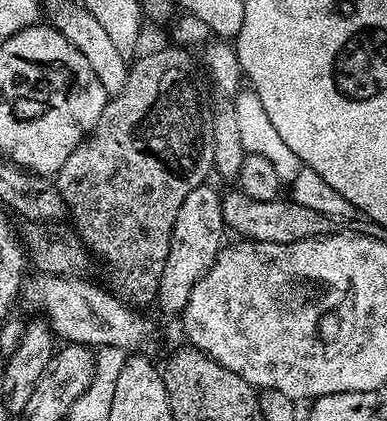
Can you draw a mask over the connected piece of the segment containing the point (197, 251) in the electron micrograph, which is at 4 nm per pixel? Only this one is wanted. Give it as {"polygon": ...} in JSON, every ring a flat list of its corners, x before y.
{"polygon":[[202,185,187,193,187,201,183,201,183,209,179,209,179,217,173,226,171,249,167,253,167,265,163,265,163,277,159,281,155,300,156,306,161,306,165,311,184,311,187,297,191,297,197,282,211,269,223,246,221,238,227,235,221,208,222,196,209,186]]}

